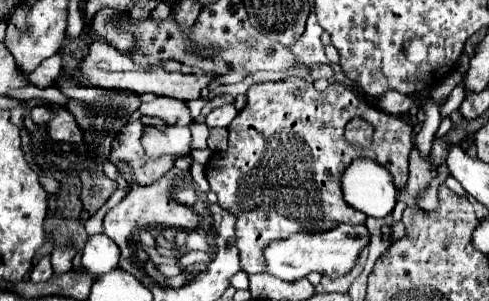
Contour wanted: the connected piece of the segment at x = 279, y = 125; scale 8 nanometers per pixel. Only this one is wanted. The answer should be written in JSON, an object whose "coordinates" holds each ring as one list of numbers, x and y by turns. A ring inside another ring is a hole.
{"coordinates":[[289,78,287,82,275,84,255,84,247,92,245,108,235,116,227,130,229,148,225,152,215,152,213,162,207,162,205,166,205,176,211,190,219,198,219,206,229,210,237,218,235,246,239,250,241,270,249,276,267,272,263,250,271,242,285,240,299,232,327,232,341,222,365,224,365,216,361,216,361,212,349,208,345,200,341,200,341,172,345,170,345,164,349,164,349,160,355,160,355,156,365,156,385,166,393,174,395,182,399,182,399,186,405,186,407,182,407,158,413,148,411,124,407,124,399,116,383,112,339,82,329,82,323,92,317,92,311,82,305,82,301,78],[353,118,361,118,373,126,373,142,369,148,351,146,345,140,345,126]]}

